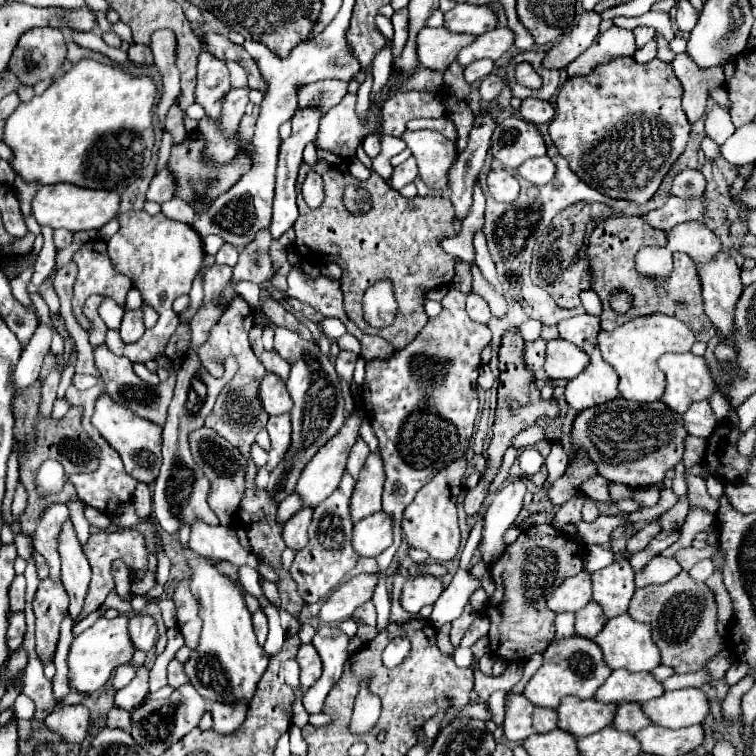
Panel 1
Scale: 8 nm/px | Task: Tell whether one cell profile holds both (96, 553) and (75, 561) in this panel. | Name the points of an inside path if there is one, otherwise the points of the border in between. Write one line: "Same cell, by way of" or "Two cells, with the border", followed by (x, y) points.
Two cells, with the border (78, 620), (79, 615), (83, 611), (84, 600), (91, 580), (91, 566), (84, 554), (83, 547)

